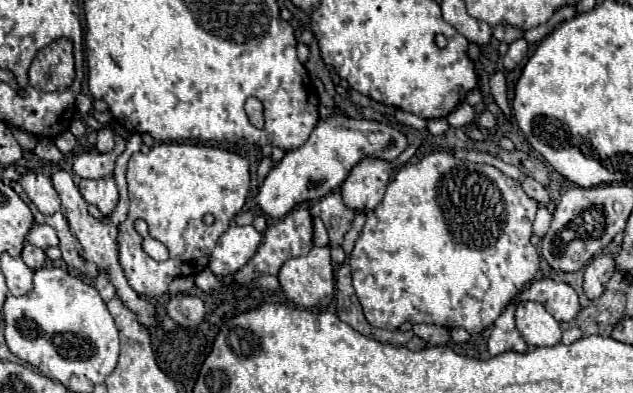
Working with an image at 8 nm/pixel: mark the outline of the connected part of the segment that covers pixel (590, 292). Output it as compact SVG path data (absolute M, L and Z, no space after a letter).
M598 253L584 271L584 293L586 293L586 297L588 299L600 297L614 271L616 271L614 255Z

